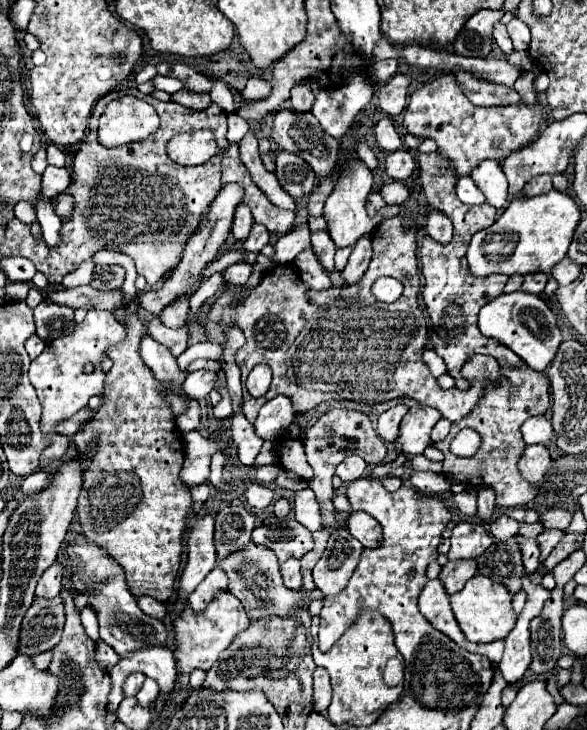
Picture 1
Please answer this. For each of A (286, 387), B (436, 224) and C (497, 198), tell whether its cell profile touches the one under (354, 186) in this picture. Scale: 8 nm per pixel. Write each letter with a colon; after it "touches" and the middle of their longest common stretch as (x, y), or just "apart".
A: touches (386, 217)
B: apart
C: apart

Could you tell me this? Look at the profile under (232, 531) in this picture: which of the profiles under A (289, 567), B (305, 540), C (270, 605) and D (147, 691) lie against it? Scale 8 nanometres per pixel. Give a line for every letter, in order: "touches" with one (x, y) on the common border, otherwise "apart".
A: apart
B: touches (251, 532)
C: touches (235, 552)
D: apart

